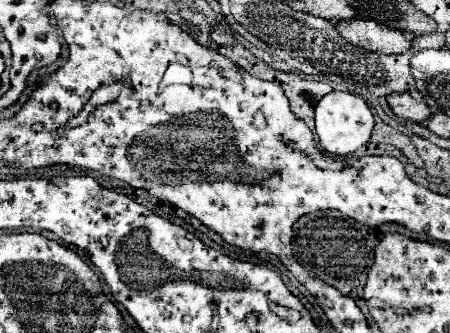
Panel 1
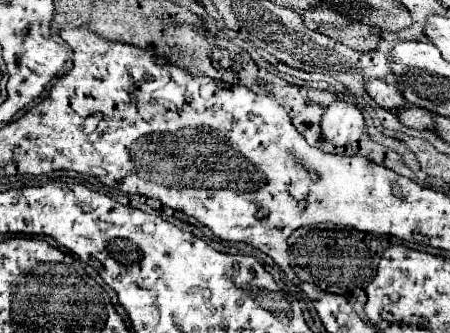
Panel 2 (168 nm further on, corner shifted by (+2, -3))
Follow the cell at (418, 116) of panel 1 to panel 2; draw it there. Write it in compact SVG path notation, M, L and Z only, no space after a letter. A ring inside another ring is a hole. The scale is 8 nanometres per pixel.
M366 82L366 92L378 102L380 108L386 110L398 110L398 106L406 106L406 98L402 98L402 92L396 86L390 86L386 82Z

